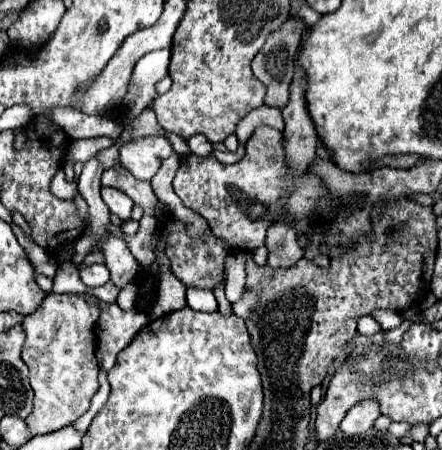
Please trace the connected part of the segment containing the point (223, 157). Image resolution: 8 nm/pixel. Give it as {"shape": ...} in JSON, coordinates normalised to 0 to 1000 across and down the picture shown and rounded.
{"shape":[[[541,320],[536,336],[532,338],[491,338],[489,331],[473,342],[473,347],[486,349],[495,360],[505,364],[527,364],[541,358],[554,340],[554,327],[550,320]]]}

